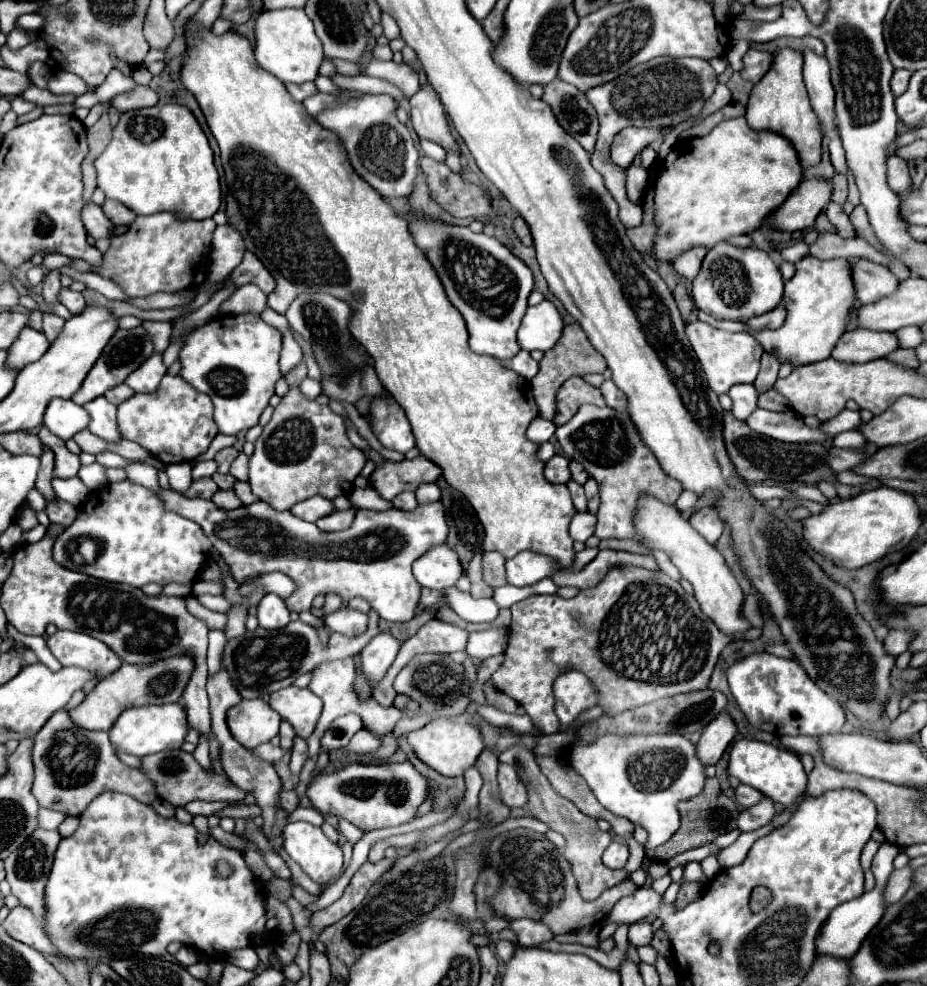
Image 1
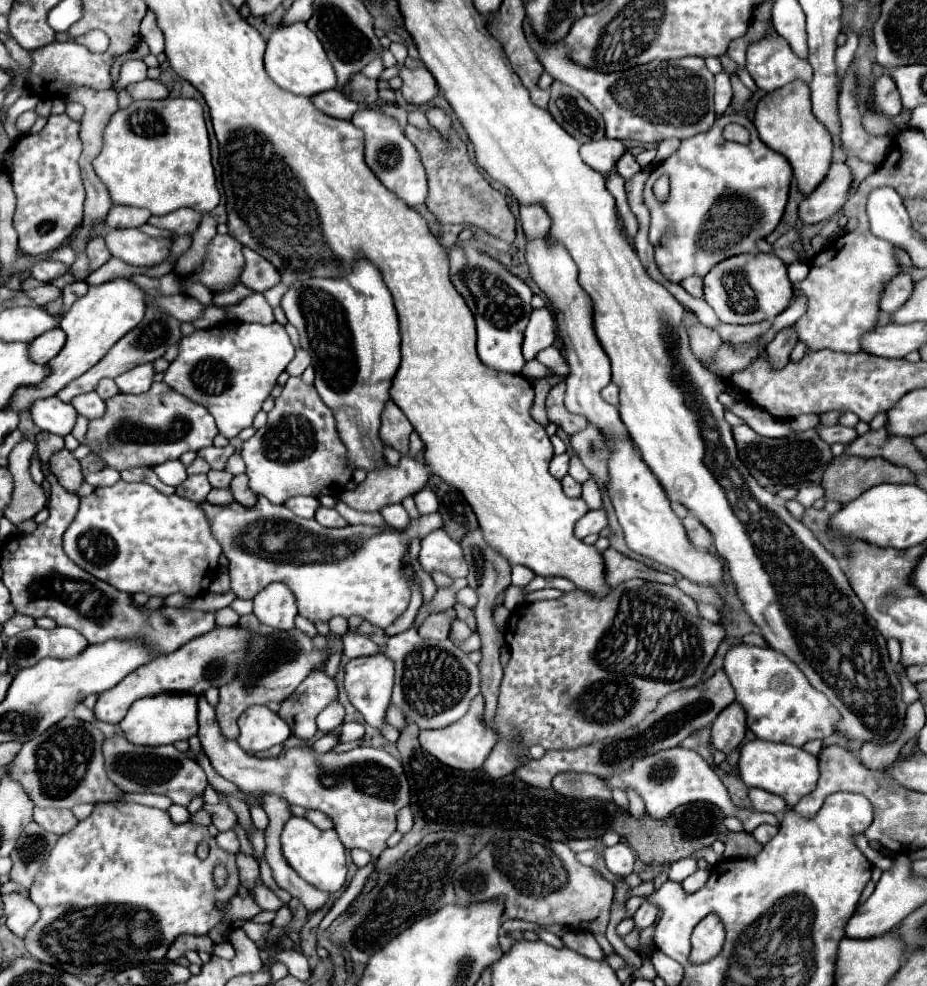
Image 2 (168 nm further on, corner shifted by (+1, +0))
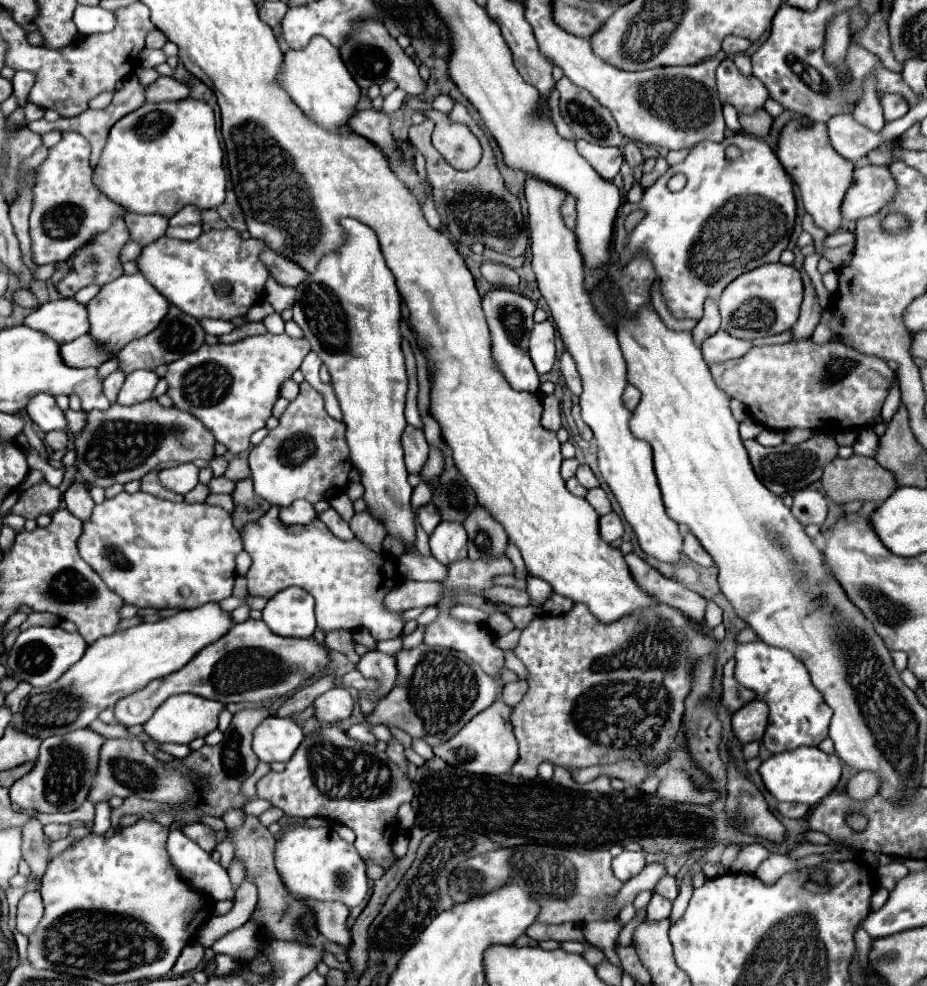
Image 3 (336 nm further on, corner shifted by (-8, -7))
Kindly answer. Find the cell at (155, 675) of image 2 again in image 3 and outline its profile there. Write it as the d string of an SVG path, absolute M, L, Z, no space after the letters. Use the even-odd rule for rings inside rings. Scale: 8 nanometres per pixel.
M248 618L242 624L234 624L232 630L198 652L178 672L152 680L144 690L122 698L116 708L116 720L124 726L144 724L154 710L174 694L190 692L202 698L212 698L224 704L230 702L264 702L280 698L292 690L302 688L310 678L320 676L328 666L328 650L314 638L284 638L274 634L264 620Z

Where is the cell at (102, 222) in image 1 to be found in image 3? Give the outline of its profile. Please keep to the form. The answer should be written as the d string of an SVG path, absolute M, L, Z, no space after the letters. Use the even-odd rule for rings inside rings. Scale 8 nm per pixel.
M224 228L204 232L190 242L164 236L150 246L144 246L136 262L148 282L186 314L192 314L196 320L232 320L246 316L250 306L262 298L264 282L268 278L268 270L260 262L260 252L264 248L266 242L256 238L244 240L234 228Z

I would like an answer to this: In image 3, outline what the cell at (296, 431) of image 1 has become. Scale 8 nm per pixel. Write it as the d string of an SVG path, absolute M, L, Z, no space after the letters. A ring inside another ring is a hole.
M302 382L300 394L286 408L280 424L250 450L248 462L256 494L276 506L288 506L298 498L316 504L318 500L344 494L352 466L344 430L346 426L330 418L324 410L322 394L308 382Z

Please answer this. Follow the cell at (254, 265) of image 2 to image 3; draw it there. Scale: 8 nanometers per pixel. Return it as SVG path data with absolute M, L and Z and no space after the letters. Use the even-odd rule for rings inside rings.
M266 248L260 258L266 264L266 268L270 270L270 274L284 286L296 288L308 276L308 272L304 268L296 266L296 262L284 258L282 254L276 254L276 250L272 250L272 248Z

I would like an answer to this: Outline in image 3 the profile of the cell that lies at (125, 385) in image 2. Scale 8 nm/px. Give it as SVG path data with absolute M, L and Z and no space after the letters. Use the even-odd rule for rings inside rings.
M136 370L136 372L128 374L116 402L122 406L130 406L130 404L138 404L138 402L148 400L152 396L158 380L160 378L150 370Z

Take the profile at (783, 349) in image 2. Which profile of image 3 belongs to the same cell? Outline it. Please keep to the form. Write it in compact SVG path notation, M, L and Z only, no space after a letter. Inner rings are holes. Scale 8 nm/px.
M802 268L802 280L804 280L804 302L802 302L802 310L800 310L800 318L794 324L792 332L794 332L794 340L802 340L812 336L816 324L820 322L820 314L822 314L822 306L818 302L818 296L814 292L814 286L806 274L806 270Z

